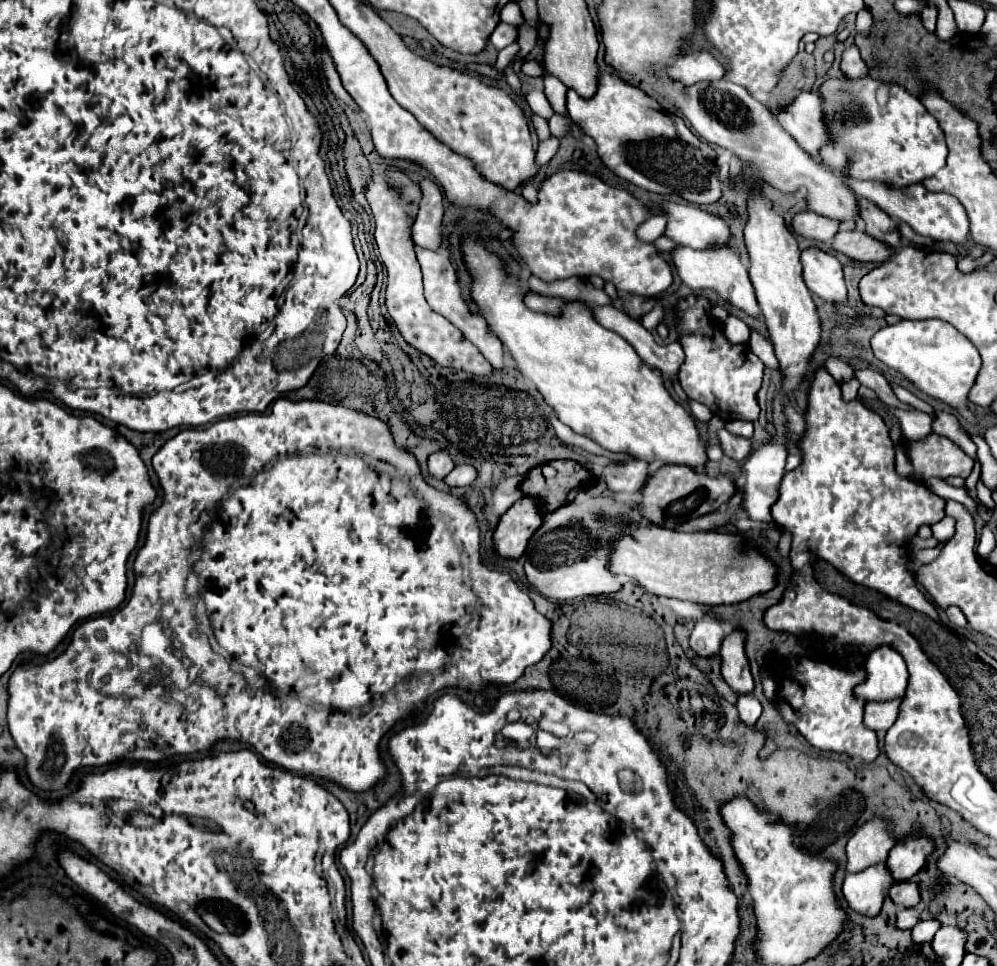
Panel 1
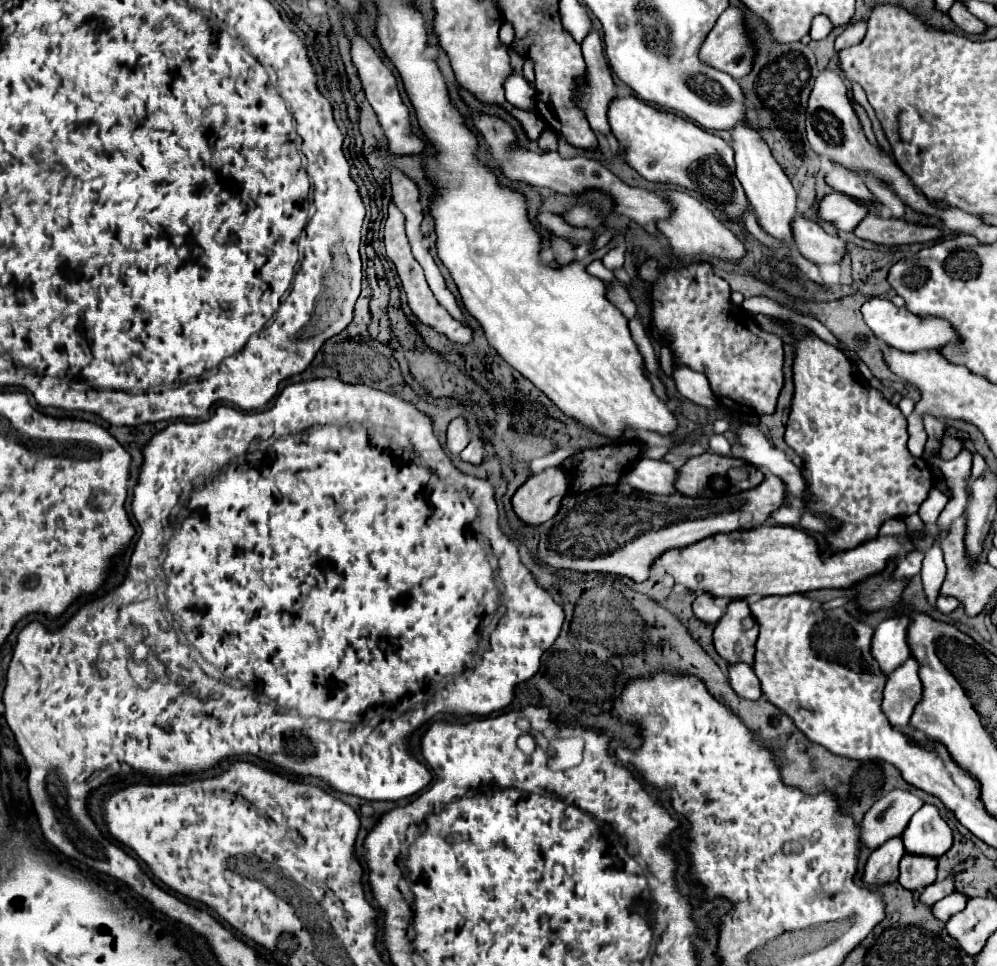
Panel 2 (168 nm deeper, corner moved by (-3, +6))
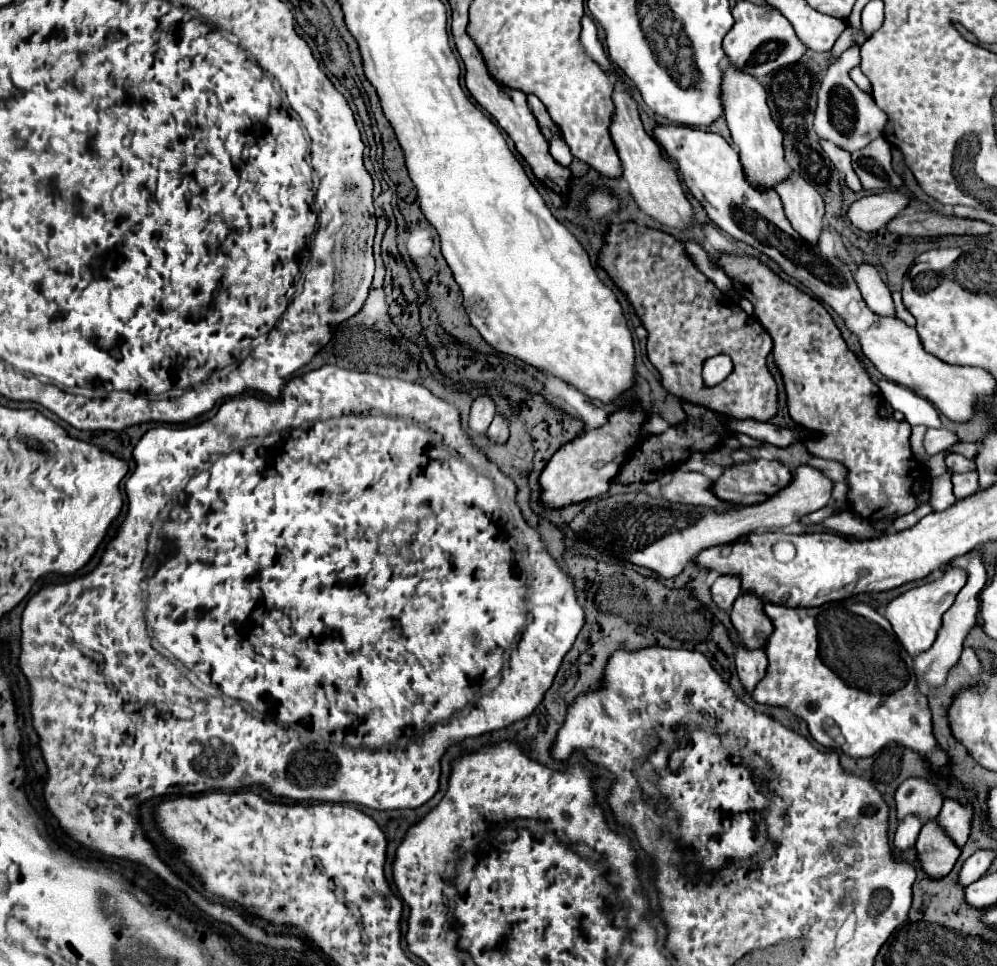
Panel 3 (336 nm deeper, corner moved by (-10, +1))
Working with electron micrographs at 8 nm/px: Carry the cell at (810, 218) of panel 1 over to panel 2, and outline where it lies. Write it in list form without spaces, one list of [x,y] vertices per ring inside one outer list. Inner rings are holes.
[[[832,192],[820,200],[818,216],[840,232],[852,232],[866,216],[866,204],[860,204],[840,192]]]

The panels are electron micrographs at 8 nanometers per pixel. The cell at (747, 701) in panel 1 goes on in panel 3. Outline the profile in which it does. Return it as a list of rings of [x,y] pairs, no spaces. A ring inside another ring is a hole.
[[[739,645],[735,653],[735,665],[737,665],[739,679],[743,681],[747,691],[753,691],[767,667],[765,649],[747,649],[745,645]]]

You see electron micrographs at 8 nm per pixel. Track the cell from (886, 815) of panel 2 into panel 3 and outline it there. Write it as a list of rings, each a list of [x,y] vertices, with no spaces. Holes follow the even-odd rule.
[[[909,777],[895,793],[897,801],[897,819],[901,821],[905,813],[919,813],[923,821],[937,817],[943,807],[941,791],[929,783],[925,777]]]

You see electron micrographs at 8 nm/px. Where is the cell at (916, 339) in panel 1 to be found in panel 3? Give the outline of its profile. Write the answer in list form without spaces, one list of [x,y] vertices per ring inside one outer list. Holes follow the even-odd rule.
[[[861,263],[855,271],[855,279],[859,285],[859,291],[869,305],[871,311],[881,313],[881,315],[895,315],[893,313],[893,301],[891,301],[891,291],[883,277],[879,275],[879,269],[871,263]]]

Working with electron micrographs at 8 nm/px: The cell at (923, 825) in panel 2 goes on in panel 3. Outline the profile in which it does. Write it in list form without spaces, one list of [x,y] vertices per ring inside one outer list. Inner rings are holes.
[[[945,799],[943,809],[939,813],[939,821],[943,821],[943,829],[947,829],[947,833],[951,833],[955,841],[959,841],[959,847],[963,847],[971,833],[973,805],[971,803],[963,805],[955,799]]]

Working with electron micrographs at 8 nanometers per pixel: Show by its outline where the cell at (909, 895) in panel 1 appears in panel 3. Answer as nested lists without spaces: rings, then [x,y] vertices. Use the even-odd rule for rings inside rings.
[[[931,819],[923,825],[915,849],[923,869],[931,877],[947,875],[961,855],[961,847],[955,845],[955,841],[943,831],[937,819]]]

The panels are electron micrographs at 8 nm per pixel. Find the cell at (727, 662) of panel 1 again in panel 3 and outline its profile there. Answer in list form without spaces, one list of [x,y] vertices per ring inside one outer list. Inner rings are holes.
[[[741,593],[735,599],[731,621],[737,633],[743,637],[745,645],[751,645],[751,649],[765,647],[773,625],[763,613],[763,601],[755,593]]]

